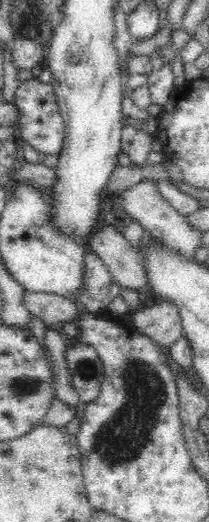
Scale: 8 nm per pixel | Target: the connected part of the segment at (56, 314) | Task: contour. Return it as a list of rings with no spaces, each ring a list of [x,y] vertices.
[[[25,292],[25,307],[27,311],[37,318],[40,318],[44,324],[60,328],[66,322],[76,322],[80,317],[80,310],[77,308],[74,300],[62,298],[57,294]]]

